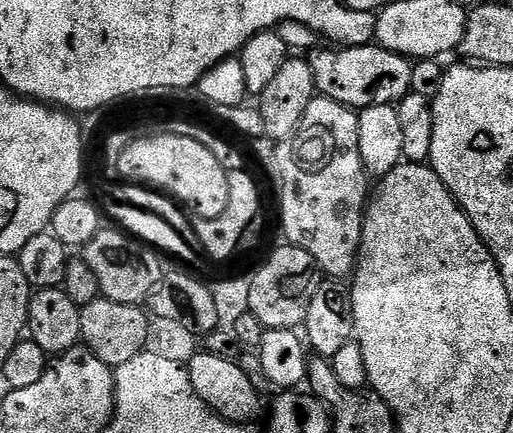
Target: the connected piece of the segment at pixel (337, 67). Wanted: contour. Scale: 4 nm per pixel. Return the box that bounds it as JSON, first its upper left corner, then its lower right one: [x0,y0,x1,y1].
[306,45,415,109]

